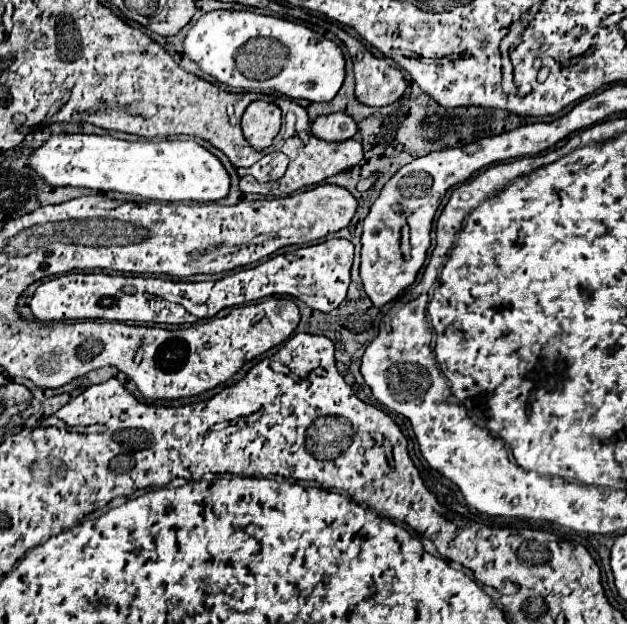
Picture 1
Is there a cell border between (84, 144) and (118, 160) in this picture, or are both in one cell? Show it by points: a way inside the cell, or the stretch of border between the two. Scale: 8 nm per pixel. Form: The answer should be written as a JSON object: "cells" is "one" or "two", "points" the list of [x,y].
{"cells":"one","points":[[102,148]]}

